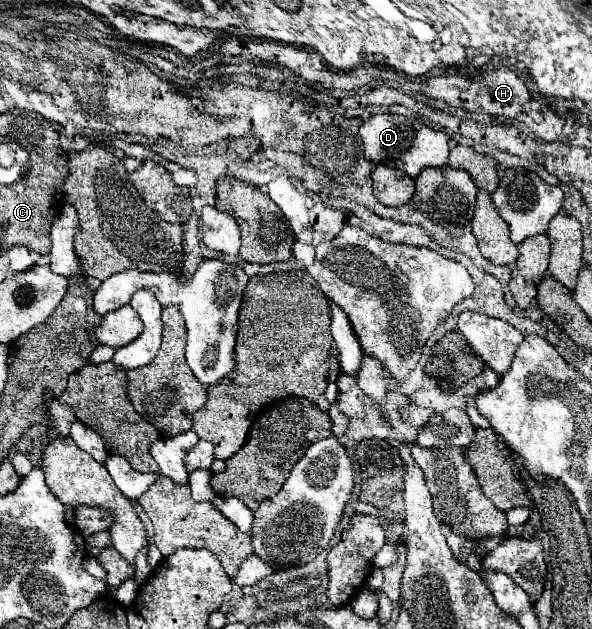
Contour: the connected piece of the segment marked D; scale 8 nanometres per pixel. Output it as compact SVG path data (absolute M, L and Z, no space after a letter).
M374 114L360 126L360 138L364 144L366 158L374 164L388 164L416 178L426 166L446 166L450 152L450 136L442 130L424 126L416 116L396 114Z

